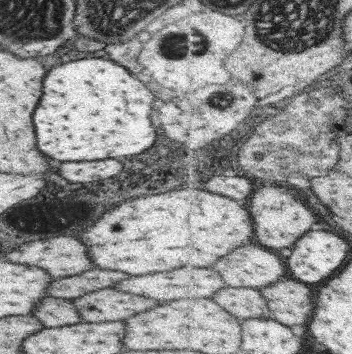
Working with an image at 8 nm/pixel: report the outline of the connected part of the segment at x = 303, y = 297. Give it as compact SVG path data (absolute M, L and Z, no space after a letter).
M293 277L281 279L269 287L261 288L273 319L286 326L305 325L313 317L315 311L315 293L305 282Z

